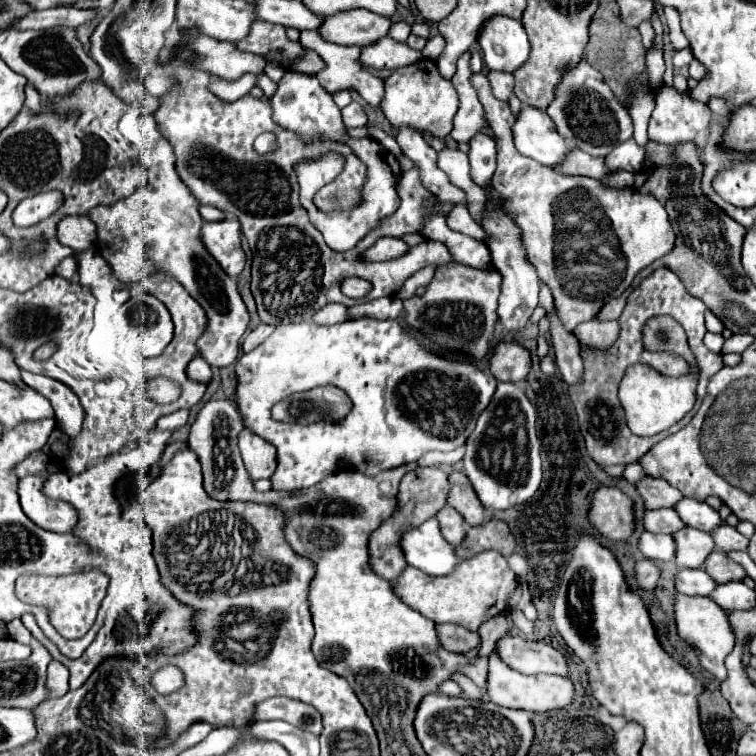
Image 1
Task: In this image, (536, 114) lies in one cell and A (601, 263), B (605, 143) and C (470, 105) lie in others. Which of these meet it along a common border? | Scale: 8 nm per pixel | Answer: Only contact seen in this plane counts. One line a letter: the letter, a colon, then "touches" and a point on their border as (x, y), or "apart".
A: touches (523, 154)
B: touches (556, 128)
C: apart

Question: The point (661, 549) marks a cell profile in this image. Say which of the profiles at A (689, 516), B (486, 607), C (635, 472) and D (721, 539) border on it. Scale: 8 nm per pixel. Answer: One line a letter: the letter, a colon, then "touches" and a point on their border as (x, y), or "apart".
A: apart
B: apart
C: apart
D: apart

